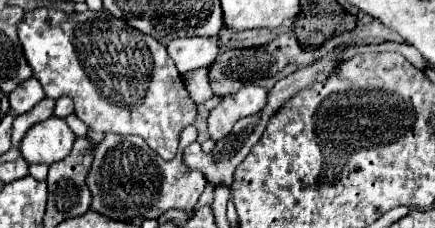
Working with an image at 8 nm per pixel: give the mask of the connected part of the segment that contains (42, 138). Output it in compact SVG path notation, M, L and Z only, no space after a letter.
M50 116L42 122L36 122L22 140L22 156L26 162L46 162L54 164L66 154L70 154L76 136L68 128L64 118Z

